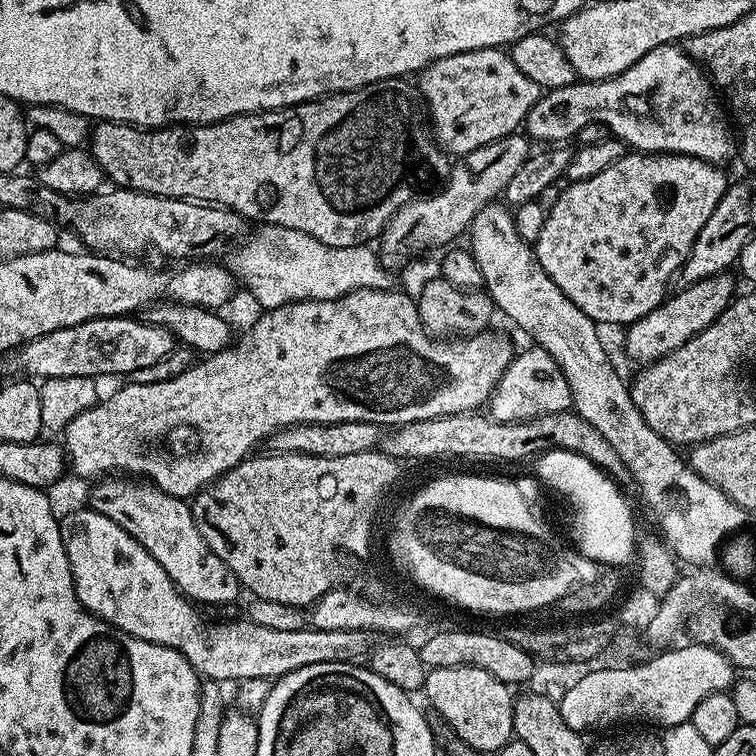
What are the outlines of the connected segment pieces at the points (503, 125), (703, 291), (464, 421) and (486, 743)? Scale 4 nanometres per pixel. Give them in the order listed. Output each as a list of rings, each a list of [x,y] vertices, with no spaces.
[[[479,48],[436,60],[419,73],[418,80],[434,139],[456,158],[466,158],[478,146],[513,135],[542,95],[542,89],[514,66],[504,48]]]
[[[720,272],[702,282],[681,287],[679,289],[681,292],[673,291],[664,303],[650,310],[650,314],[627,325],[625,332],[628,333],[624,336],[625,354],[630,359],[637,360],[637,365],[647,366],[653,364],[655,360],[662,359],[666,354],[678,350],[678,346],[690,342],[690,338],[706,330],[706,326],[717,320],[737,295],[738,289],[730,277],[728,272]]]
[[[575,411],[559,412],[558,414],[542,415],[534,420],[526,422],[514,422],[513,424],[503,424],[497,420],[493,420],[484,414],[476,412],[459,412],[453,416],[439,416],[438,418],[426,418],[418,422],[410,422],[402,424],[391,429],[392,432],[383,437],[382,450],[385,454],[392,457],[397,462],[405,462],[404,460],[434,460],[436,462],[439,456],[465,456],[468,460],[528,460],[540,456],[548,450],[566,449],[578,453],[596,467],[601,469],[603,473],[608,475],[618,487],[628,494],[634,494],[639,491],[637,480],[630,472],[630,468],[626,466],[626,462],[615,453],[614,446],[603,438],[602,434],[595,430],[594,426],[590,426],[585,419],[577,415]]]
[[[446,666],[434,668],[424,679],[422,696],[432,703],[435,715],[443,720],[452,732],[466,746],[470,746],[477,754],[484,752],[499,753],[506,742],[514,739],[513,689],[504,684],[494,674],[486,674],[486,670],[478,670],[474,666]]]

